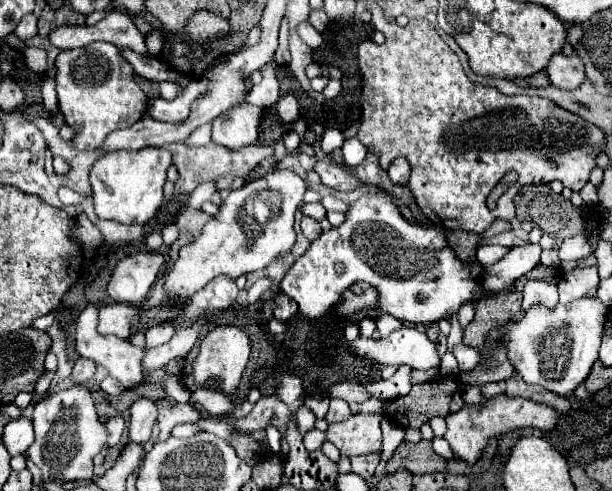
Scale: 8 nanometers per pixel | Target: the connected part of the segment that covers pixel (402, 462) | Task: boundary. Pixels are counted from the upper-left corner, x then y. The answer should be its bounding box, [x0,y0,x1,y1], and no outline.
[386,440,446,474]

